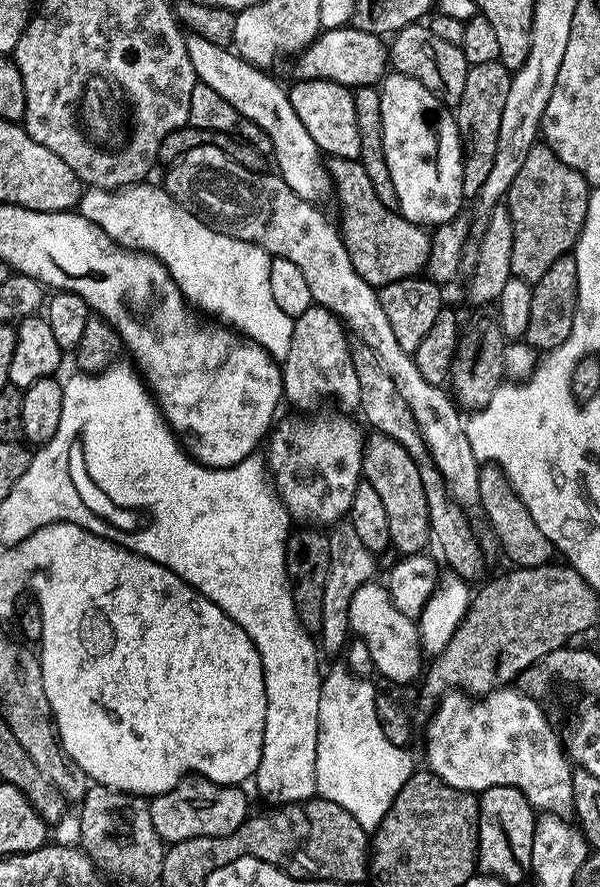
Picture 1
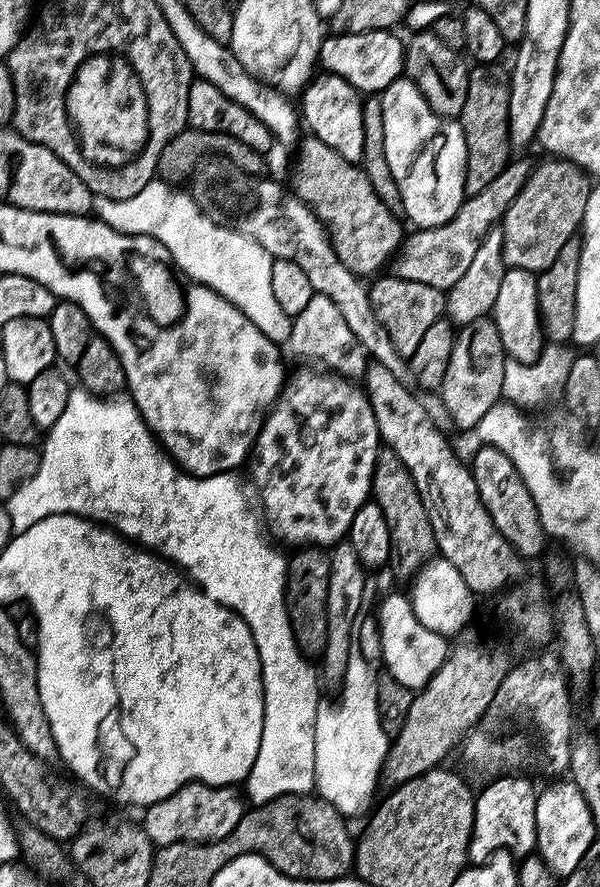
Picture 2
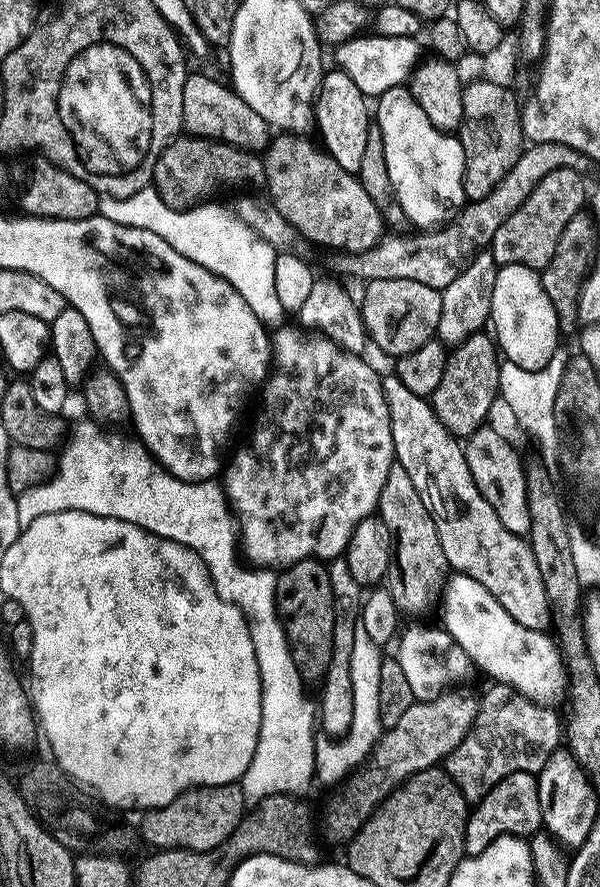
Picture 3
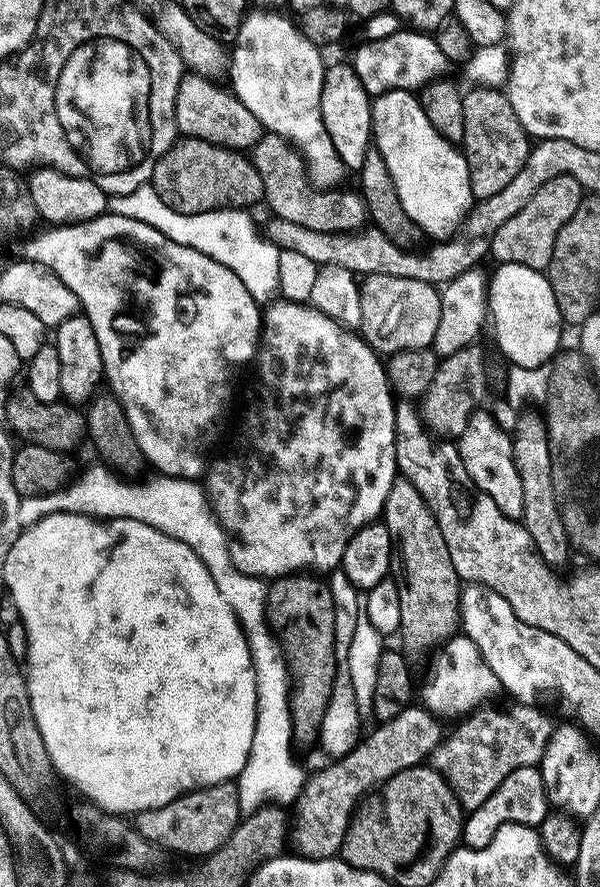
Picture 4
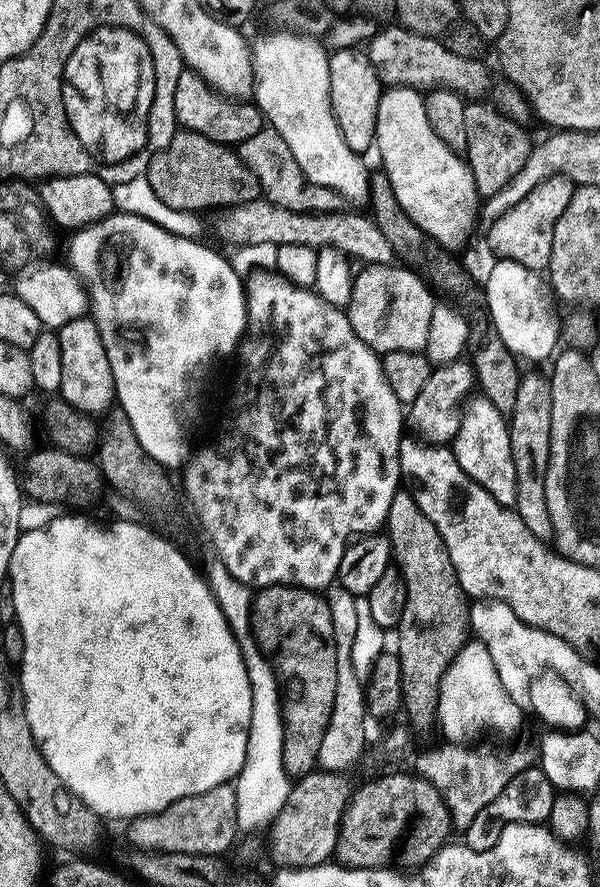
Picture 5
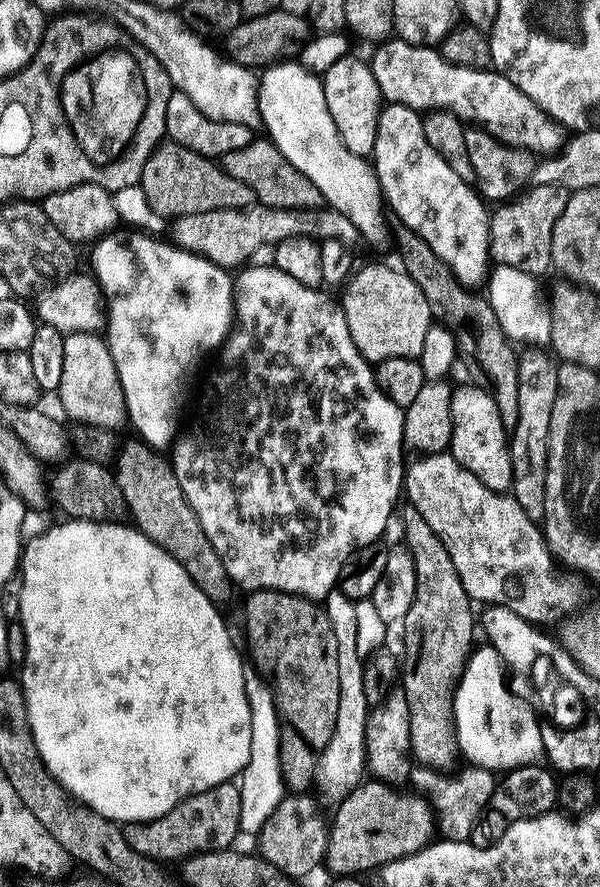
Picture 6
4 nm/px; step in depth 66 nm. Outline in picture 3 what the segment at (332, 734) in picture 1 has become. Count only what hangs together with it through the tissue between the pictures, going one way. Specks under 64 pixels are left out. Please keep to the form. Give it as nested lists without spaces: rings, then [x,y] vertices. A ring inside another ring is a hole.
[[[357,630],[354,634],[354,650],[350,654],[350,682],[352,683],[352,714],[343,729],[344,737],[335,744],[332,740],[317,739],[315,779],[324,784],[336,784],[352,776],[365,763],[372,749],[381,738],[380,715],[378,714],[378,682],[380,681],[381,647]]]

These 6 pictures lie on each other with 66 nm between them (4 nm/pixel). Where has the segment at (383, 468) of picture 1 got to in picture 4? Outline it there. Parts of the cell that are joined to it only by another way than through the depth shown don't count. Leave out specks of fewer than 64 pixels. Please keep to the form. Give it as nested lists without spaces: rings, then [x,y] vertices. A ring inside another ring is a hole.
[[[398,478],[390,486],[382,520],[392,520],[390,532],[400,536],[400,544],[394,552],[398,557],[398,568],[400,564],[399,579],[408,584],[408,588],[404,588],[403,631],[408,631],[416,640],[447,641],[458,628],[462,581],[454,570],[454,562],[450,562],[446,538],[442,538],[442,530],[438,530],[430,506],[411,482]]]

